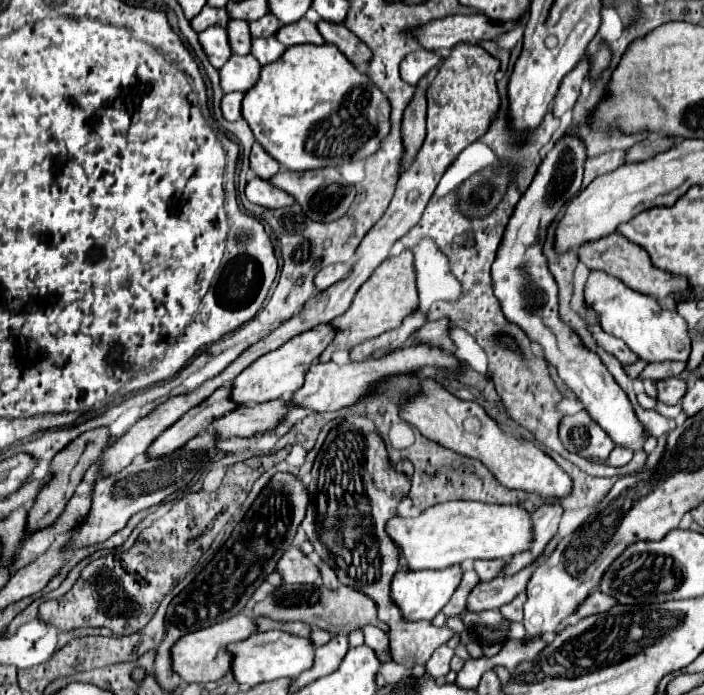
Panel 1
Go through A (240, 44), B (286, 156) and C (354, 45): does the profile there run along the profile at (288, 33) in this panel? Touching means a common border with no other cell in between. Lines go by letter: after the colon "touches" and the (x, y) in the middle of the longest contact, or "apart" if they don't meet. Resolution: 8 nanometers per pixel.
A: apart
B: touches (305, 43)
C: touches (320, 33)

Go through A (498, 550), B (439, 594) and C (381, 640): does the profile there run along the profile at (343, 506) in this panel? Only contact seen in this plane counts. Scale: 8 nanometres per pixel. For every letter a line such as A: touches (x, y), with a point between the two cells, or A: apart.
A: touches (392, 541)
B: touches (396, 605)
C: touches (388, 640)

